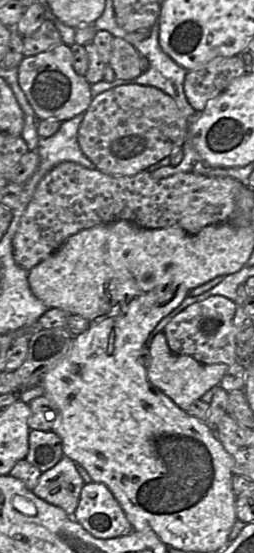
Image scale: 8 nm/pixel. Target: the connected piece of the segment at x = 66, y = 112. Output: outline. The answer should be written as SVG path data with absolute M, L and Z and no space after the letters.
M64 43L37 55L25 56L18 67L18 83L38 121L71 119L84 113L92 100L90 84L73 69L70 46Z

